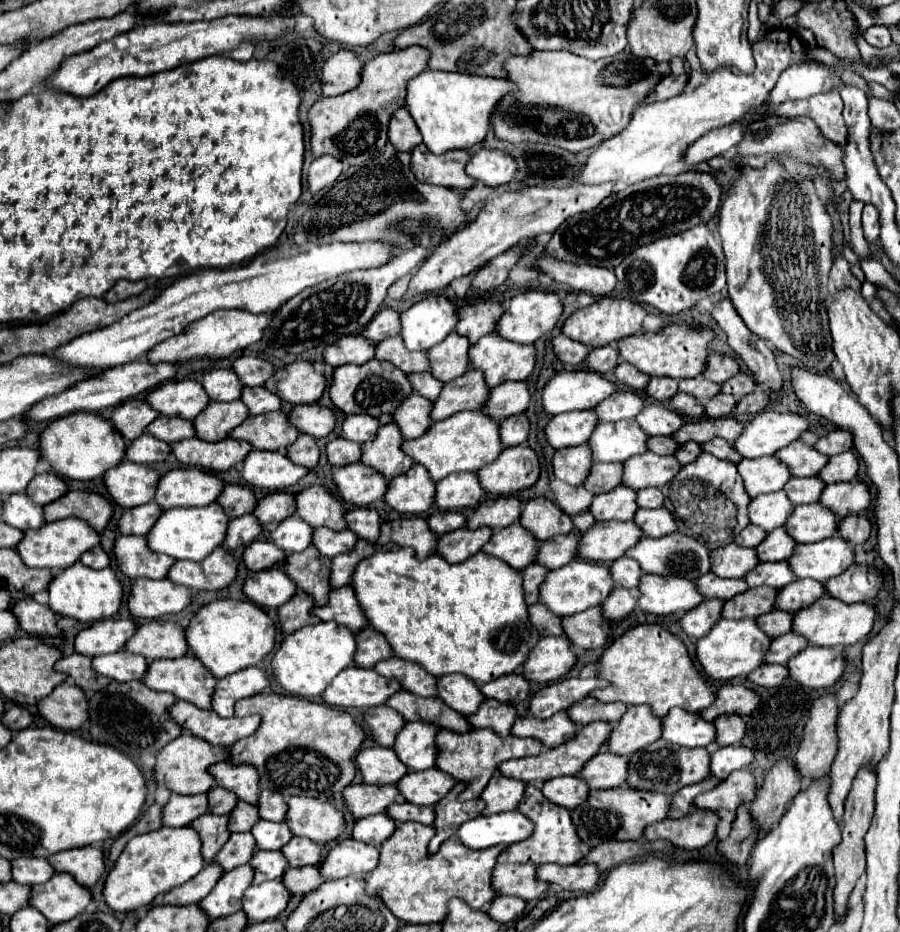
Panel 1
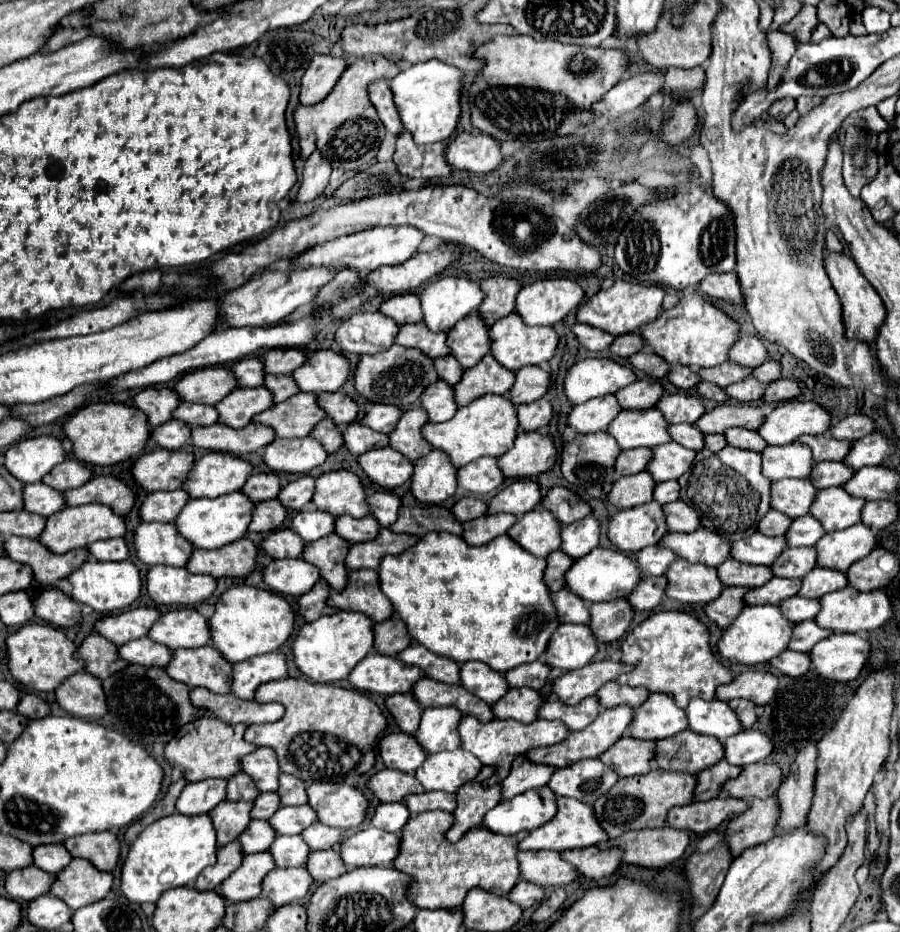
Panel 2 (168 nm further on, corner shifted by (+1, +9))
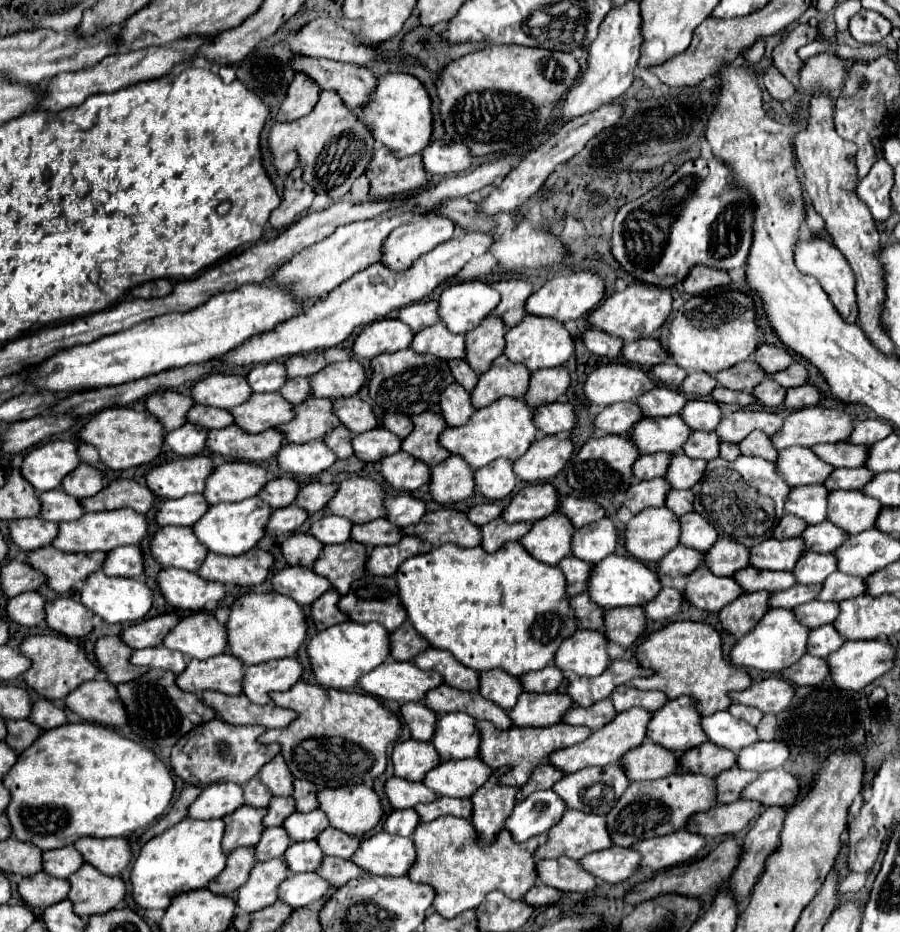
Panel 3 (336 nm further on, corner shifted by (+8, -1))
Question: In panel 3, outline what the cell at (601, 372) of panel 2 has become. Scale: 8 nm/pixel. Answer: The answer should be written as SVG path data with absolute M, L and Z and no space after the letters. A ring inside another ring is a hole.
M626 364L598 366L584 384L584 398L590 404L610 406L616 402L634 402L640 394L654 388L648 372Z

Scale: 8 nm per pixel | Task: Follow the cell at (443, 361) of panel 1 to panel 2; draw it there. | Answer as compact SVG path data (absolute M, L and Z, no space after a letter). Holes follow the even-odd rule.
M471 312L465 320L459 320L455 328L449 332L449 346L451 354L461 360L463 368L471 368L479 364L481 358L489 352L491 336L489 326L479 316L479 312Z

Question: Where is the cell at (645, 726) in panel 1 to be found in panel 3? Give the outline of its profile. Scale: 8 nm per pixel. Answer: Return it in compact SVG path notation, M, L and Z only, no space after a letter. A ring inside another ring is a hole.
M688 696L668 700L656 710L648 722L646 738L674 754L708 740L700 728L700 714Z

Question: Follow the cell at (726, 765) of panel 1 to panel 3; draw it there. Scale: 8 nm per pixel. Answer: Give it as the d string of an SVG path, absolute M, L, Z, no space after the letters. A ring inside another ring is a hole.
M754 742L754 746L746 746L736 754L736 766L748 768L754 772L766 772L776 766L782 766L788 758L788 746L782 742Z

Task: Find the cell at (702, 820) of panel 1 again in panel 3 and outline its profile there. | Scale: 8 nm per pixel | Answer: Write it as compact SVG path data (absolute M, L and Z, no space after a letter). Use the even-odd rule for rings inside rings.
M738 800L738 802L722 804L722 806L718 804L706 812L692 814L688 818L684 830L704 836L704 838L736 834L752 822L758 808L760 808L760 804L750 802L750 800Z

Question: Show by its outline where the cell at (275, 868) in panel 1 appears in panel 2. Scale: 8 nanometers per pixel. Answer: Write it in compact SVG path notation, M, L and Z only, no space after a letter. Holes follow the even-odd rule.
M277 836L271 850L275 858L275 864L279 868L289 868L289 866L305 866L311 848L301 836Z

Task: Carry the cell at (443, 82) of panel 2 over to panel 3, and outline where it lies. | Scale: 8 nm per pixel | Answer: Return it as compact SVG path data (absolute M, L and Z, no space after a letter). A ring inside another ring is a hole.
M394 72L378 78L378 86L358 118L362 122L370 122L374 128L374 138L390 148L390 152L398 158L422 152L430 144L434 130L430 94L416 76L406 72Z

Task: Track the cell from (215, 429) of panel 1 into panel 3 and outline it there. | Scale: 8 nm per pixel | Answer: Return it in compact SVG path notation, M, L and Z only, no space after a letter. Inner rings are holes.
M278 392L252 394L244 404L230 410L234 424L244 432L258 434L294 418L292 404L286 402Z

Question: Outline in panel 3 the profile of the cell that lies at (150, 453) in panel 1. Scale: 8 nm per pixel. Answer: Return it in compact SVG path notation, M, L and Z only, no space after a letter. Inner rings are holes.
M184 424L178 430L166 432L164 444L178 456L194 456L202 452L208 430L194 424Z

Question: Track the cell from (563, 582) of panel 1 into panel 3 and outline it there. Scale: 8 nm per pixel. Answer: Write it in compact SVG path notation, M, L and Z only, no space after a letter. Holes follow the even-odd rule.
M610 554L602 562L594 564L594 570L586 580L586 592L590 600L604 610L616 606L642 606L650 602L660 588L662 584L658 582L654 570L644 566L640 560L634 560L630 556L618 556L618 554Z

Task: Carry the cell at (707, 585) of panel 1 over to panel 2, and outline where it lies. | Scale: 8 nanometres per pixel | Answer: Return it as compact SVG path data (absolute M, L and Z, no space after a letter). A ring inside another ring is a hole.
M725 560L719 568L721 582L725 586L745 586L745 588L757 588L763 586L773 578L771 566L759 566L759 564L747 564L739 560Z

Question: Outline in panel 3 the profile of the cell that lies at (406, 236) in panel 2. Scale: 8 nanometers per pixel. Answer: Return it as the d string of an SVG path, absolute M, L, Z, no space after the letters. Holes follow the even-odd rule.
M420 216L416 222L398 226L390 232L382 244L382 256L378 262L388 270L402 272L410 268L422 254L434 250L438 244L450 240L452 236L454 222L448 218Z

